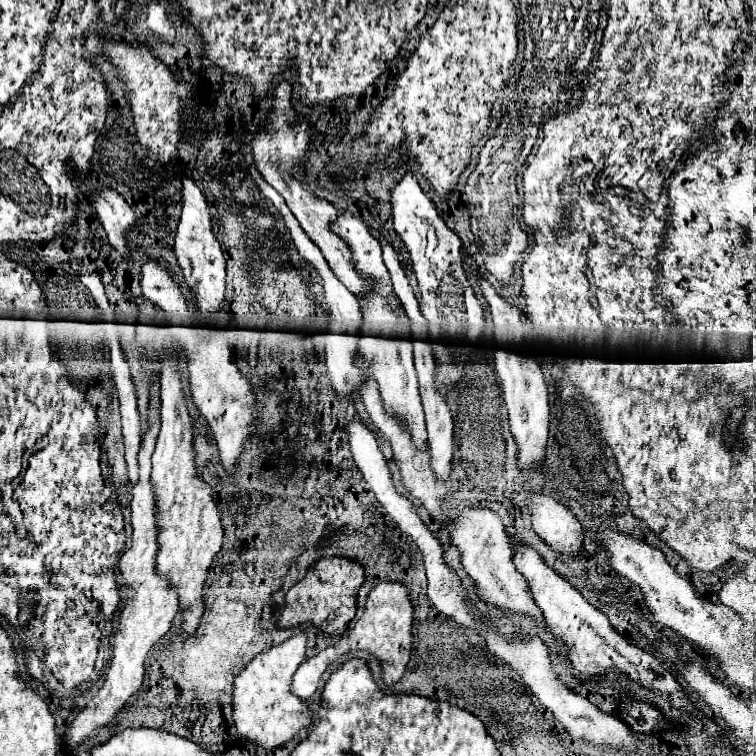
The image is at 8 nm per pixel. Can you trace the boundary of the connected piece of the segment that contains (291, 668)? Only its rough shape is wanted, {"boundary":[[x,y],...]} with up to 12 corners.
{"boundary":[[307,634],[257,654],[235,678],[237,732],[283,746],[313,718],[291,692]]}

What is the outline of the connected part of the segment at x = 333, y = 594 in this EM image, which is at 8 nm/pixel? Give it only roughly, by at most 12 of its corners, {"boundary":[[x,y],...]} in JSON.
{"boundary":[[355,558],[309,566],[285,596],[281,628],[341,634],[365,580]]}

